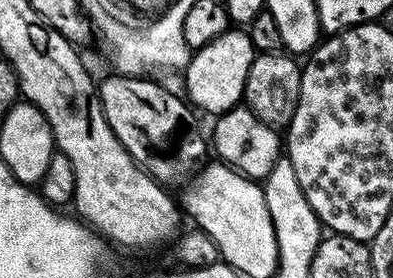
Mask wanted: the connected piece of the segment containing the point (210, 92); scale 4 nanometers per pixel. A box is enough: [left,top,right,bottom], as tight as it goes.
[186,29,258,113]

